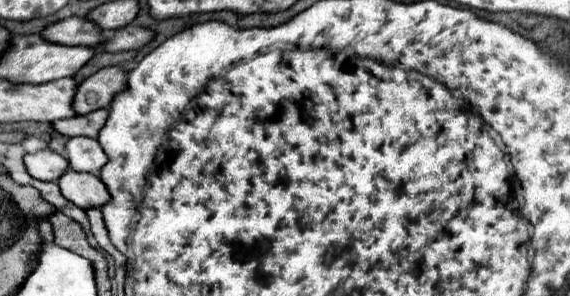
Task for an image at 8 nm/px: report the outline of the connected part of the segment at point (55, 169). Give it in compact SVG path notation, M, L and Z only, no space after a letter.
M50 149L36 155L24 155L24 165L28 173L40 181L54 181L54 177L62 177L68 171L68 161Z

